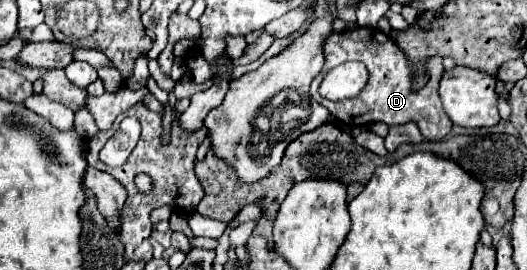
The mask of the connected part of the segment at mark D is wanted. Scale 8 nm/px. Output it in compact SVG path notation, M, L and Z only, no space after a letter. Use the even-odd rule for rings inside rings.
M352 27L352 29L344 29L340 33L334 33L330 37L330 41L326 43L326 65L322 69L322 73L312 81L312 99L316 99L320 105L328 107L330 113L346 123L346 125L368 125L368 123L376 123L382 121L386 125L402 125L402 123L416 123L420 133L426 139L440 139L446 133L450 133L452 123L450 119L444 115L444 109L440 105L440 97L438 97L438 79L444 71L442 67L442 57L434 57L432 63L432 75L428 75L428 81L424 87L412 87L412 75L414 75L414 67L410 67L410 59L406 61L406 55L402 55L402 51L398 51L398 47L394 47L392 39L388 35L384 35L380 29L374 27ZM346 61L362 61L368 71L370 71L370 81L364 87L364 91L356 97L356 99L346 99L340 103L328 103L320 93L318 93L318 85L324 79L324 73L328 71L328 67L334 67L338 63L346 63Z

